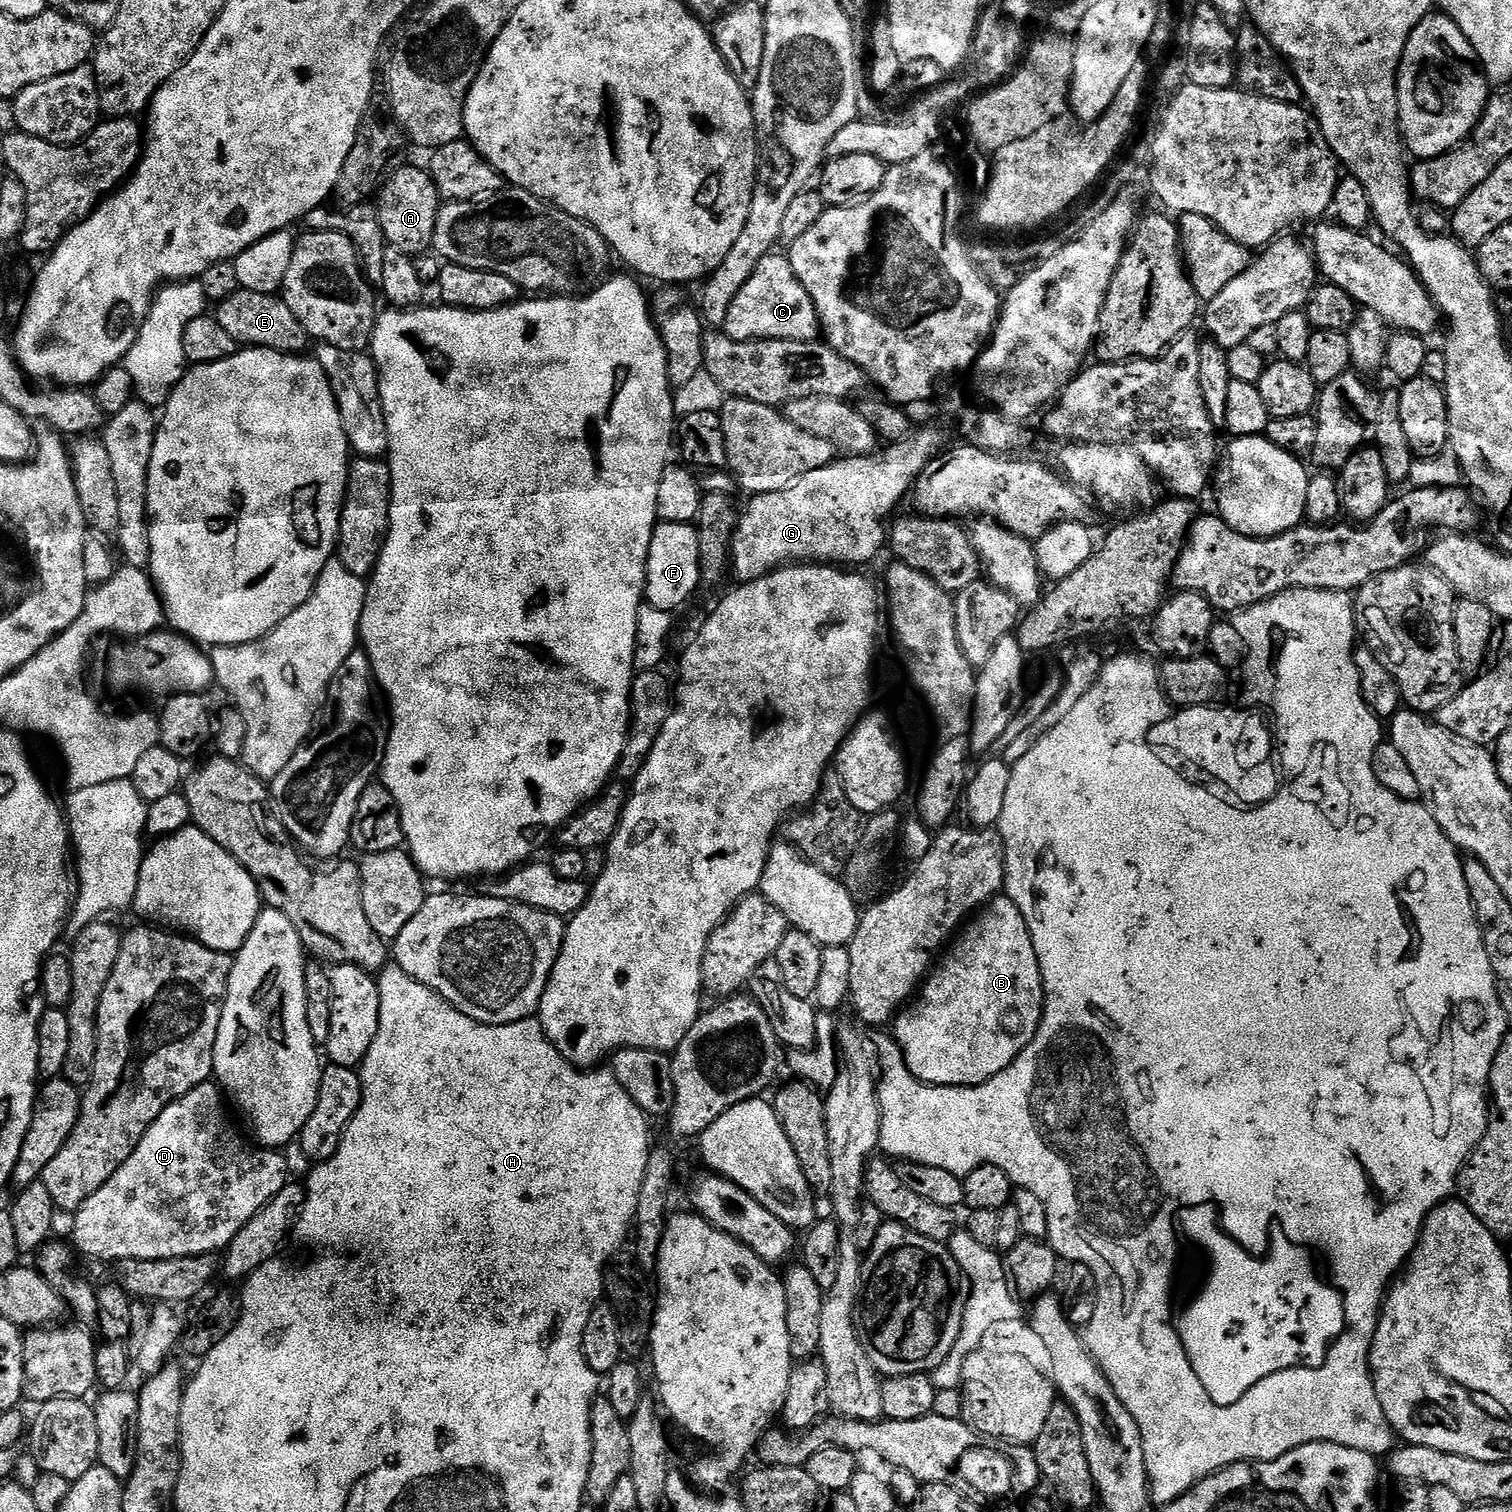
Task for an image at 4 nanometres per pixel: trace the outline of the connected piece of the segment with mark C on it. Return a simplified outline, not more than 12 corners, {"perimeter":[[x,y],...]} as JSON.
{"perimeter":[[770,254],[722,330],[740,342],[821,335],[787,255]]}

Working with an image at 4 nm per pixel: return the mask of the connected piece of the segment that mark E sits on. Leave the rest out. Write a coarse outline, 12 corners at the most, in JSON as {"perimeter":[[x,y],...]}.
{"perimeter":[[238,291],[214,315],[237,345],[304,354],[308,331],[279,295]]}

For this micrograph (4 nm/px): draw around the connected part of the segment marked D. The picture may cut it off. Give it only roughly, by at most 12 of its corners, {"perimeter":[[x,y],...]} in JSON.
{"perimeter":[[212,1082],[74,1213],[92,1260],[204,1256],[290,1180]]}

